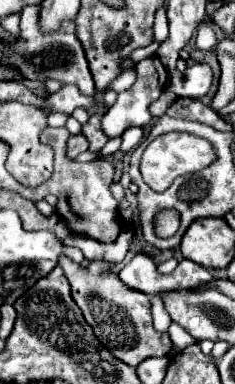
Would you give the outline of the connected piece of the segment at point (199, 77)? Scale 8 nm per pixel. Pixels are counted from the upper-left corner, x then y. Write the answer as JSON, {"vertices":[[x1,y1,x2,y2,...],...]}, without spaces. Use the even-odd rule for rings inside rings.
{"vertices":[[206,64,188,66,184,72,170,72,168,90,180,98,202,98,212,84,212,70]]}

